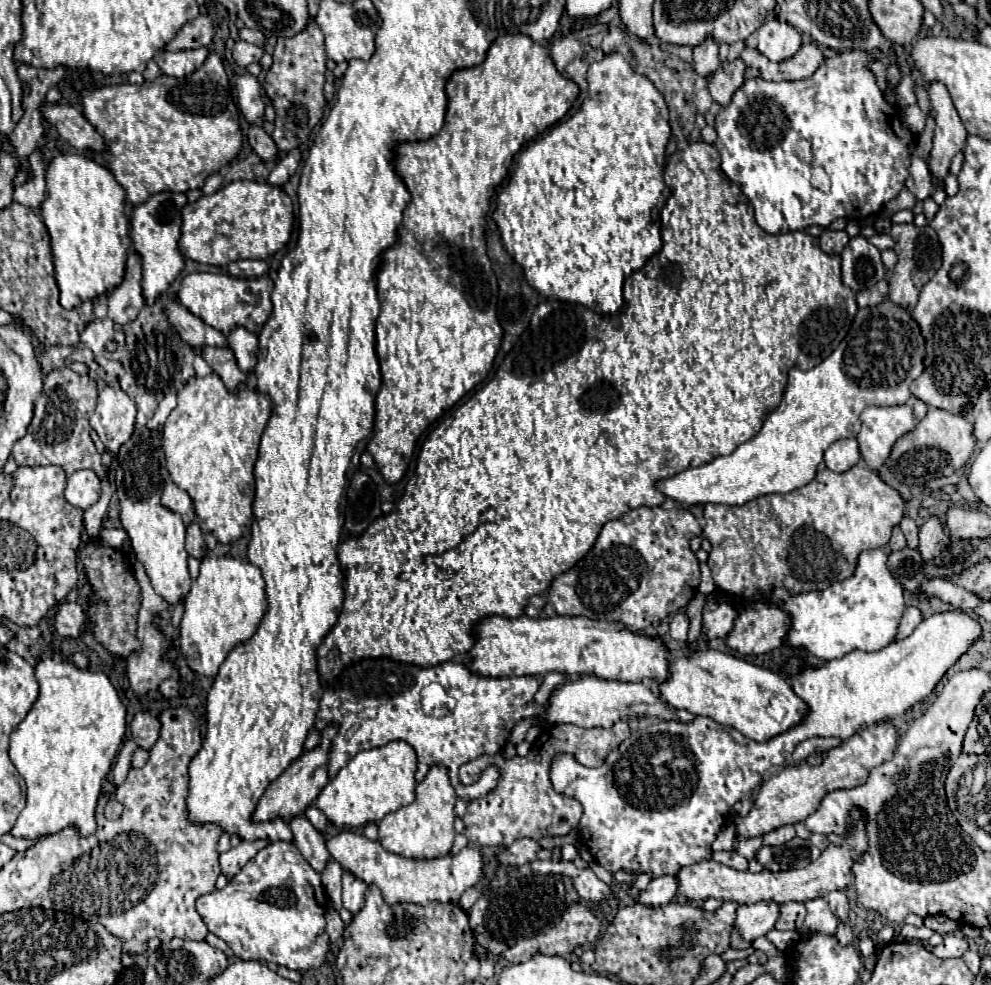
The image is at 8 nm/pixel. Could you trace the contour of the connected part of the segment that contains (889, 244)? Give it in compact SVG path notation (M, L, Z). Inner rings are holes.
M879 233L879 235L875 235L875 237L869 237L867 241L871 241L879 251L885 251L885 249L893 249L893 239L887 235L887 233Z

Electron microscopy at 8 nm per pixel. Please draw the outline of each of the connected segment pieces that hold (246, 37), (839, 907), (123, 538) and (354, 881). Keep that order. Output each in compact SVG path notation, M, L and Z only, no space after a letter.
M243 27L243 29L239 31L239 37L241 37L243 41L253 43L253 45L259 45L259 47L265 47L265 43L267 43L267 37L265 37L261 31L249 29L249 27Z
M831 891L827 895L827 901L831 905L831 909L835 909L835 915L841 921L847 921L847 911L849 911L849 899L845 895L845 891Z
M117 527L117 529L103 529L99 539L103 541L103 545L125 545L129 541L127 531Z
M343 871L343 907L357 913L363 907L363 893L367 883L357 879L351 871Z

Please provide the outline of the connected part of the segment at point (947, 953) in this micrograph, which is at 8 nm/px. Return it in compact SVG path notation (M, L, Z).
M947 933L943 935L943 943L933 947L933 953L937 957L961 957L963 951L967 949L967 941L961 933Z

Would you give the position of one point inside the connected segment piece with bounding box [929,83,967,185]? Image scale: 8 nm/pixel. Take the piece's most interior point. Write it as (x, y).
(950, 137)

